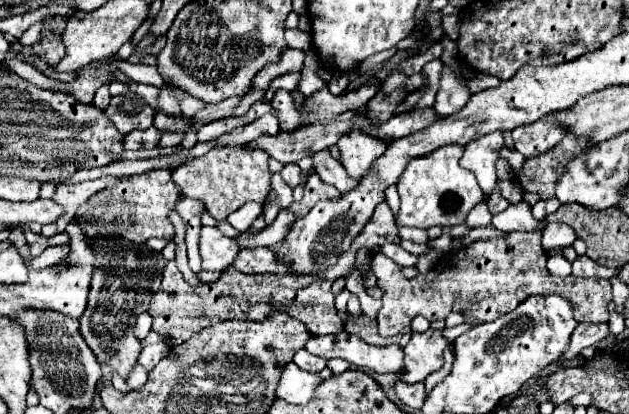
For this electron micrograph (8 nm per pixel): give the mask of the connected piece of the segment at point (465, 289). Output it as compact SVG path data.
M509 233L507 237L495 237L487 241L473 241L471 245L451 251L439 259L439 263L427 271L425 275L419 273L413 279L403 277L401 269L393 259L385 257L383 253L377 253L371 263L371 271L377 275L377 285L383 289L381 297L381 311L377 315L377 325L379 325L379 335L383 337L393 337L397 335L403 327L411 323L415 315L423 315L429 321L433 319L445 319L451 311L469 311L475 321L493 321L499 315L505 315L513 311L523 299L531 295L543 295L543 293L559 293L565 299L569 299L575 305L575 319L589 321L589 323L605 323L609 319L607 305L611 301L611 283L601 277L589 277L589 279L577 279L571 275L571 281L559 281L555 279L547 270L547 257L541 247L541 233Z

